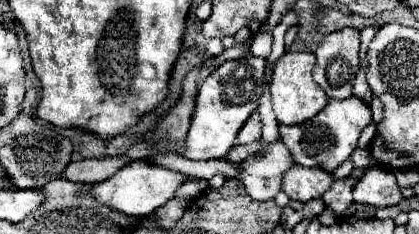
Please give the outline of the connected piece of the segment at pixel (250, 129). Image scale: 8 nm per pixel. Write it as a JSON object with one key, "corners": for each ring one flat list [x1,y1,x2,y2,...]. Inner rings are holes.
{"corners":[[253,111,251,117,247,119,247,123,237,133,237,143,247,145,247,143,255,143,259,139,261,139,261,119,259,119,259,113]]}

